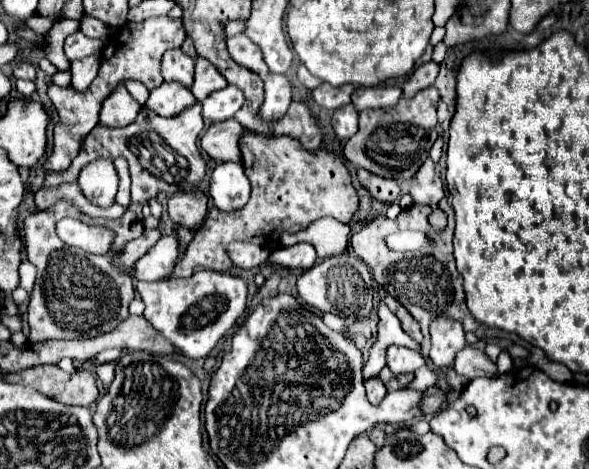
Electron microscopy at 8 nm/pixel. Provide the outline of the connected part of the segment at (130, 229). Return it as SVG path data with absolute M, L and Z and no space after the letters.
M62 203L50 207L48 211L34 213L22 223L26 259L38 267L36 285L28 303L30 343L42 343L48 339L82 339L106 333L128 317L128 305L136 295L132 269L122 273L112 263L112 259L124 249L124 243L140 237L144 231L136 213L126 209L122 219L107 221L107 227L116 233L116 241L109 253L98 257L66 245L56 235L56 223L70 215L68 211L60 209L60 205Z

